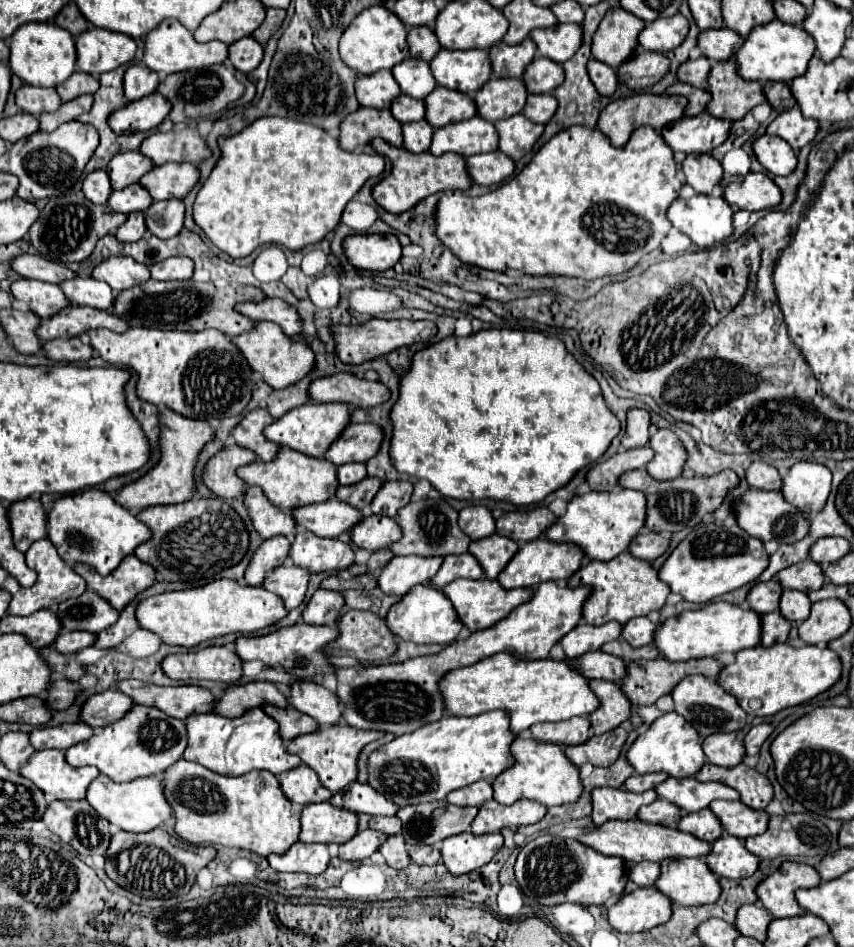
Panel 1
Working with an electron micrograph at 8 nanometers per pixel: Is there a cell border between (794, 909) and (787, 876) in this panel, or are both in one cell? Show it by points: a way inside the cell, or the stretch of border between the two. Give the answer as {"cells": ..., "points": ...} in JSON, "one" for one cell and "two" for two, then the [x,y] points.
{"cells":"one","points":[[793,909]]}

